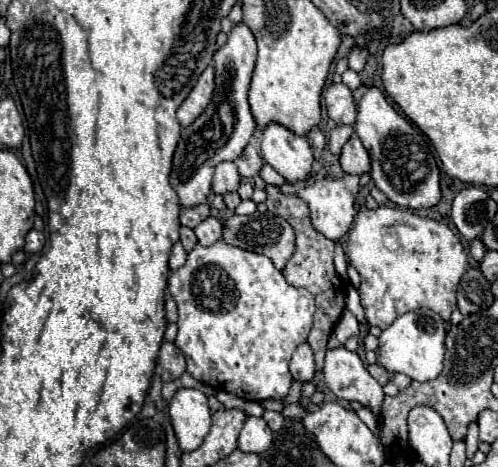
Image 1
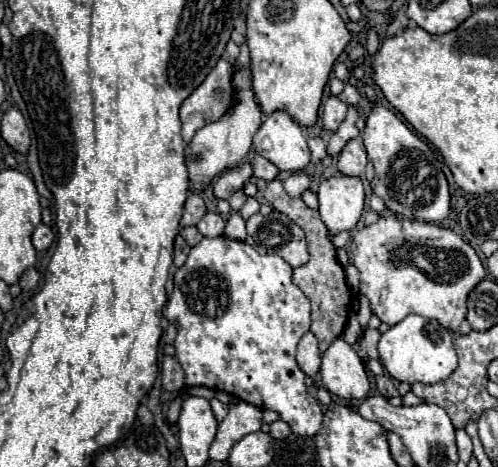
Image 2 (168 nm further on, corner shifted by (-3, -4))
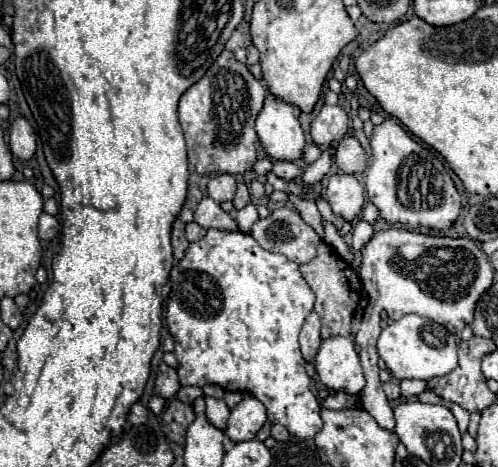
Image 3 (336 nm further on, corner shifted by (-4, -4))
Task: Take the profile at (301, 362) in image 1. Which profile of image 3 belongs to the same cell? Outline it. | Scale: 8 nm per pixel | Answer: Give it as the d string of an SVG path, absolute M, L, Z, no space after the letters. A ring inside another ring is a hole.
M311 313L303 323L303 329L301 329L301 335L299 335L299 345L301 345L303 359L307 363L315 363L315 355L317 355L317 351L321 347L319 327L321 327L321 321L319 321L319 317L315 313Z

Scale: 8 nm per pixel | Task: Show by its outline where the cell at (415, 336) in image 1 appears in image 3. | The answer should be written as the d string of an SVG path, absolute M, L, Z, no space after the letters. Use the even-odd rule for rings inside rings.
M405 315L403 319L387 325L379 335L377 351L379 351L379 357L387 363L387 369L399 381L403 379L429 381L433 377L443 377L457 367L455 335L449 333L443 325L419 315ZM425 339L429 339L429 343Z

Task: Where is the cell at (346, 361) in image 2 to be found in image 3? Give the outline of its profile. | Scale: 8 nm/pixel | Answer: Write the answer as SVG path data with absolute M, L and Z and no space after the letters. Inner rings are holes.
M353 335L331 337L321 343L321 349L315 357L315 369L319 373L321 383L331 391L359 395L365 387L365 377L353 343Z

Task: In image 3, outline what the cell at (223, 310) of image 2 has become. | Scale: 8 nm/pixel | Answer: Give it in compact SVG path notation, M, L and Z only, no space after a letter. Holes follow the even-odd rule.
M209 229L207 235L201 239L201 241L195 241L189 245L185 257L171 269L171 297L167 301L167 327L175 339L175 355L177 355L177 373L179 373L179 379L181 379L181 385L195 385L195 387L203 387L203 385L219 385L223 387L225 391L241 391L241 393L253 393L267 409L267 417L271 423L281 423L283 427L289 429L291 435L295 437L301 437L301 439L307 439L307 437L315 437L321 427L323 427L323 421L321 421L321 405L317 401L317 397L311 393L311 379L305 371L305 361L301 357L301 351L299 351L299 343L297 343L297 337L299 337L299 331L301 331L301 325L305 323L307 315L313 311L313 303L315 303L315 295L313 291L309 289L309 285L303 281L301 273L299 273L299 265L291 259L287 259L285 255L279 255L279 253L271 253L271 251L265 251L263 247L257 245L257 241L249 235L249 233L241 233L241 231L217 231L217 229Z

